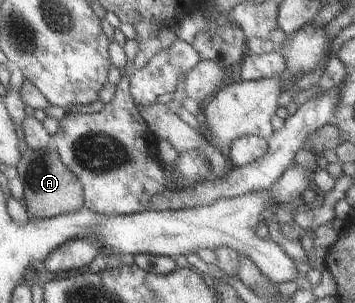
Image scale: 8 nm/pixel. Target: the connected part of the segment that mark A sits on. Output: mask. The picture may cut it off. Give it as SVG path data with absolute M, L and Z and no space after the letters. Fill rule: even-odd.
M51 145L43 151L26 149L16 165L16 178L23 187L22 203L29 218L50 218L59 214L73 213L83 207L82 187L79 180L59 161L57 151Z

